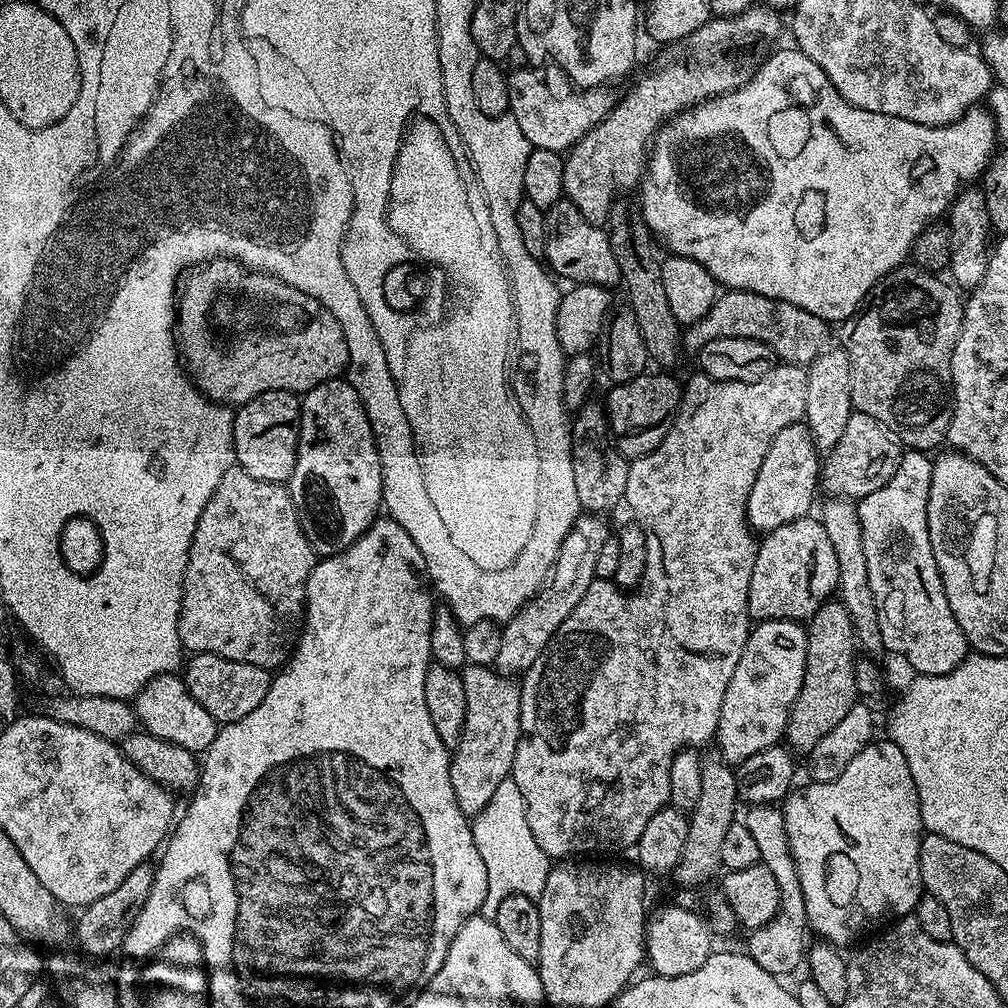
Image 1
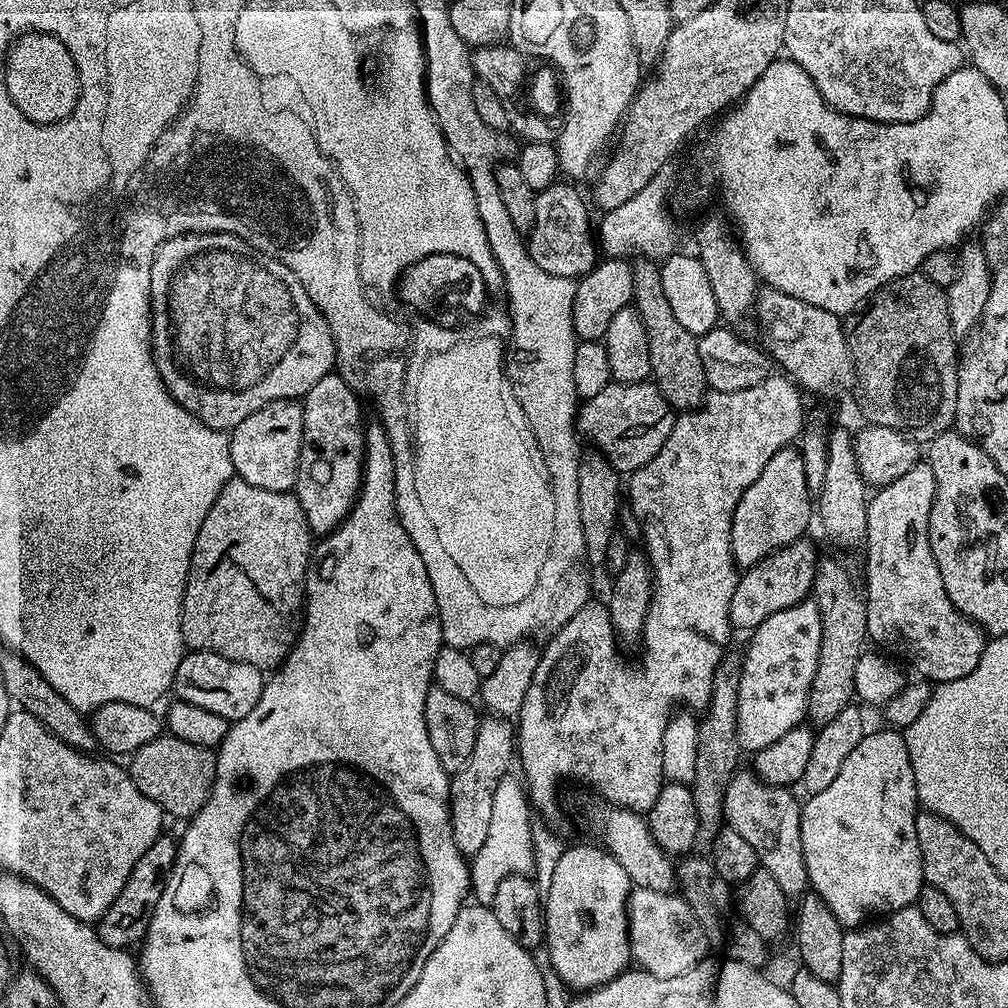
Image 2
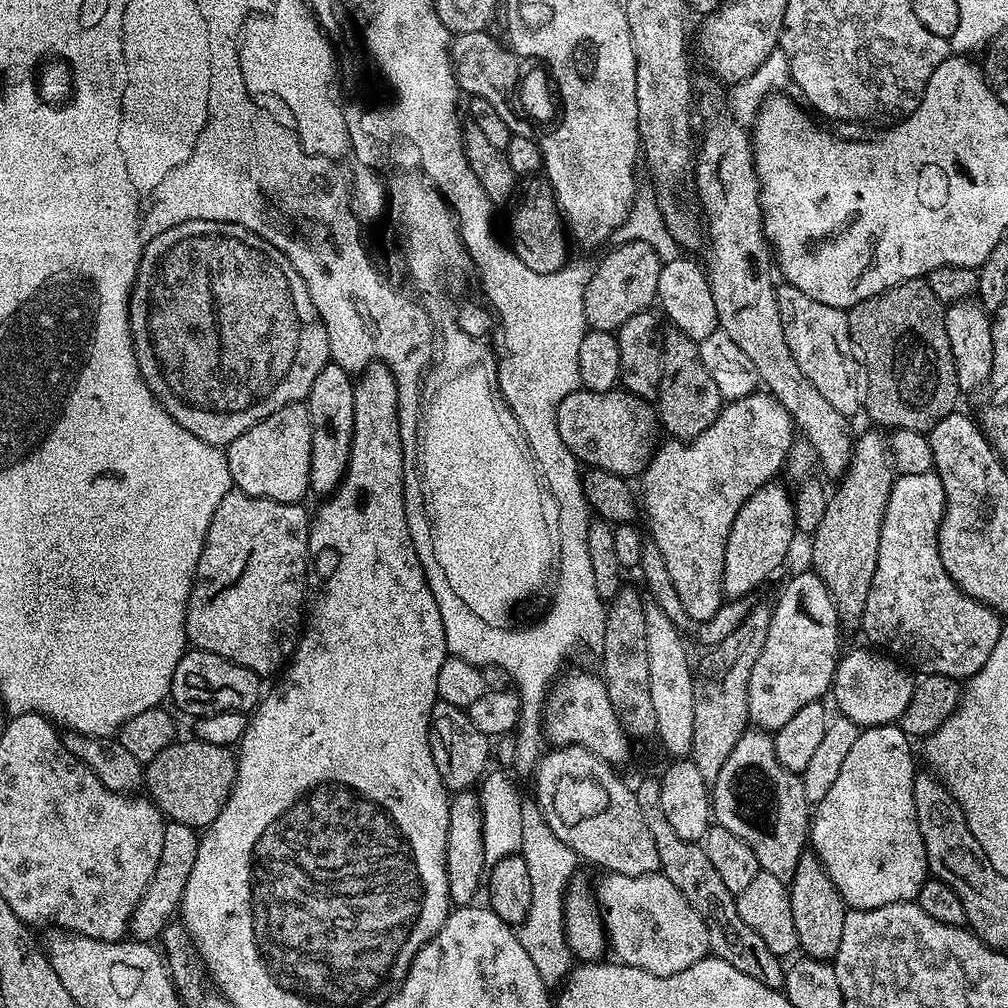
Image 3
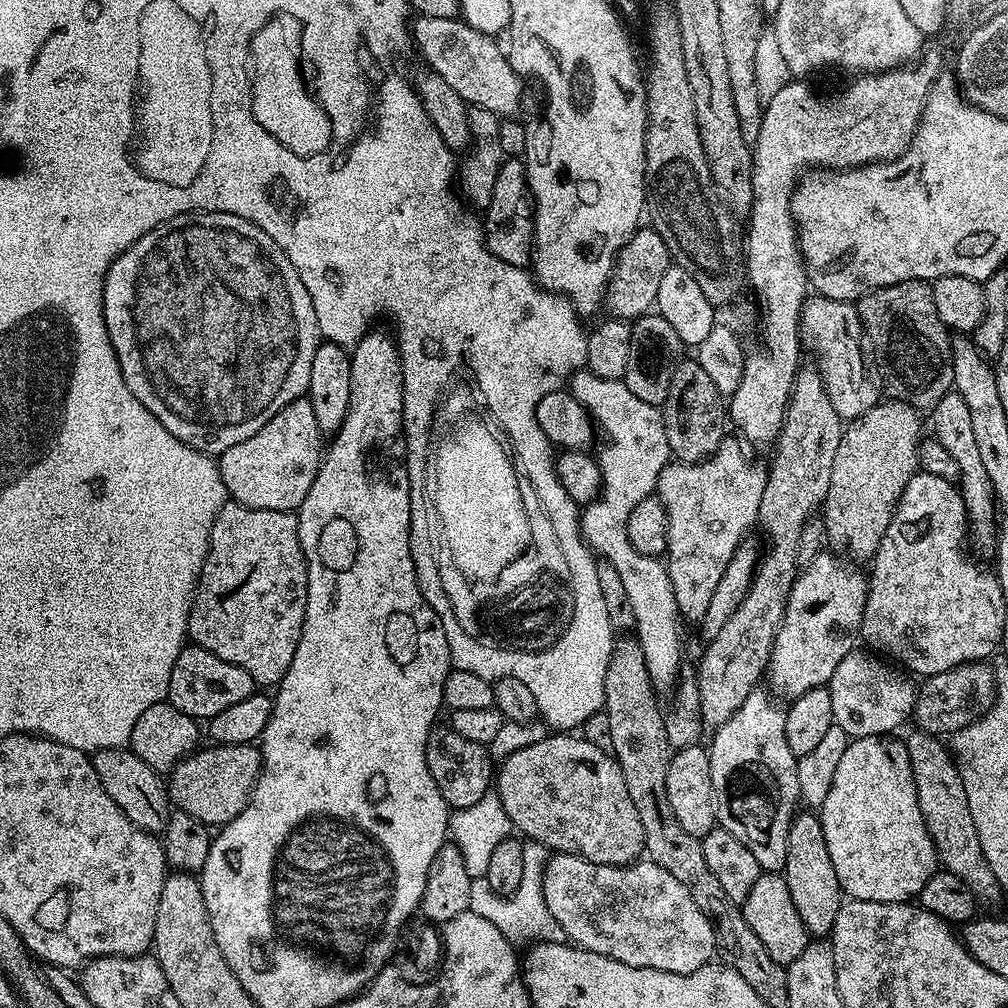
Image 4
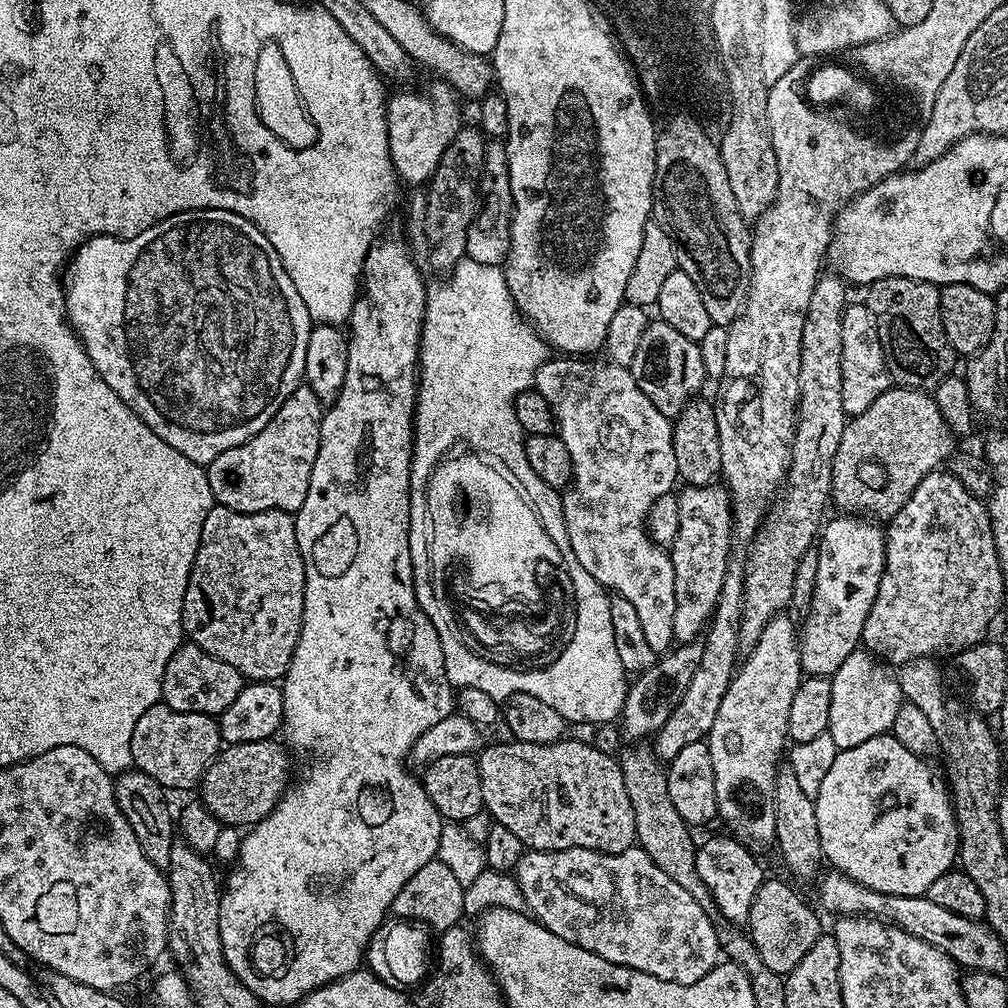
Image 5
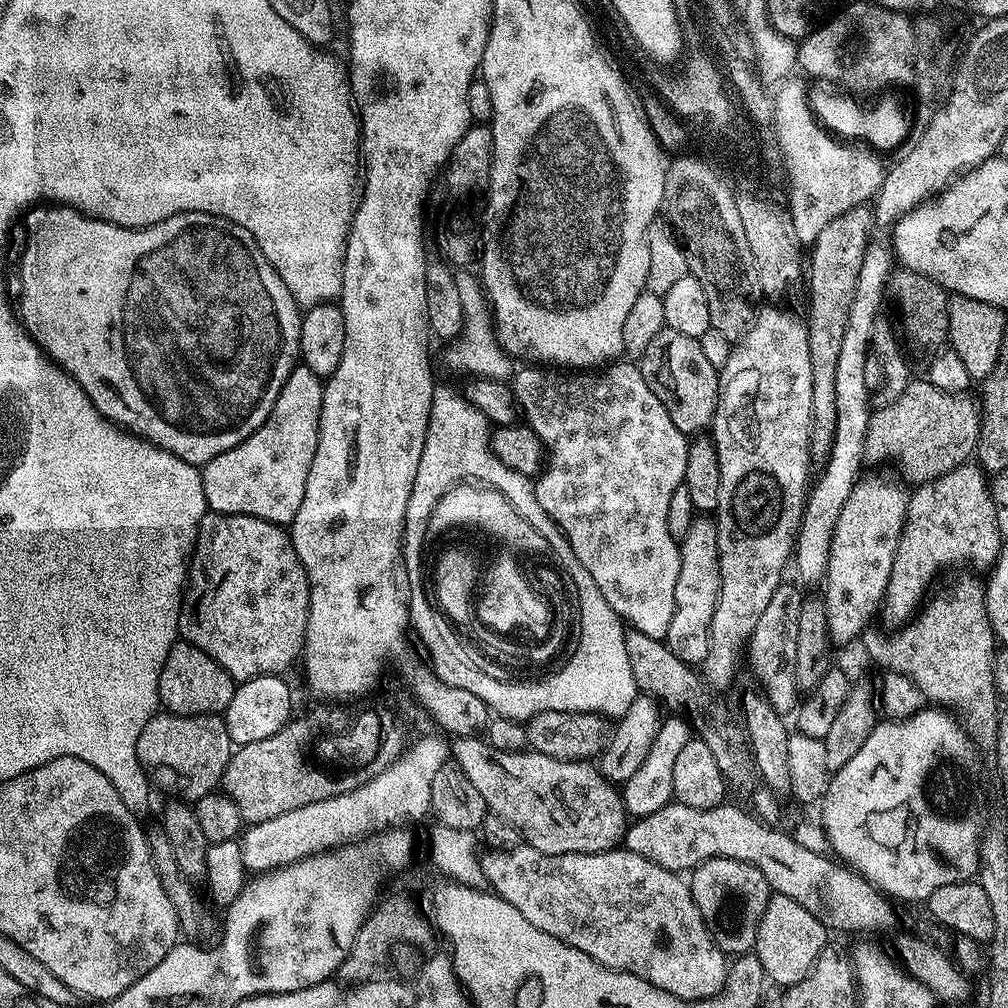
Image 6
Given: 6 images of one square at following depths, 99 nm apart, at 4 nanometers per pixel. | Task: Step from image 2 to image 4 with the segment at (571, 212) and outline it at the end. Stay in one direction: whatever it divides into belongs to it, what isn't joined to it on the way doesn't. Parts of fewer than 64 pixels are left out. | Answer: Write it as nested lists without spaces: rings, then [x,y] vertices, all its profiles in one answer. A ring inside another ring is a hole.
[[[516,158],[505,159],[494,182],[494,194],[482,216],[484,245],[502,262],[524,268],[532,263],[532,193],[528,190],[525,165]]]

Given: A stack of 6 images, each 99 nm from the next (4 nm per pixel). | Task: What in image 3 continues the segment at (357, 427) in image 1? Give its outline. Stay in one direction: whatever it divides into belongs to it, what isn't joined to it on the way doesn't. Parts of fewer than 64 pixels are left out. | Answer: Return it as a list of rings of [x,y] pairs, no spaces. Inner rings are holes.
[[[329,362],[322,374],[314,378],[307,401],[312,427],[310,442],[310,482],[313,493],[335,492],[350,462],[350,446],[354,438],[354,380],[342,366]]]

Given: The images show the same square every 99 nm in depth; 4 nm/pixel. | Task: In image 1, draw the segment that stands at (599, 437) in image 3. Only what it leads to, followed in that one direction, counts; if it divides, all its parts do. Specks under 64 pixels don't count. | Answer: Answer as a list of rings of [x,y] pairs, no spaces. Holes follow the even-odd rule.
[[[649,371],[625,384],[612,384],[609,387],[608,400],[606,399],[608,430],[616,449],[629,458],[645,456],[650,454],[650,450],[657,448],[662,438],[666,438],[668,427],[672,425],[672,420],[680,409],[681,381],[667,376],[667,371],[655,371]]]

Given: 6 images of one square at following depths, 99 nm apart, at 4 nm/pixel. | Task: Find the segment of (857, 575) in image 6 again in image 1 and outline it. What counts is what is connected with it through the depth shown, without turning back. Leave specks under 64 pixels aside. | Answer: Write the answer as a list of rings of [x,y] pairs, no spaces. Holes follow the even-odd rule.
[[[761,620],[749,631],[742,658],[734,666],[722,714],[714,737],[719,755],[738,766],[750,754],[781,743],[788,730],[788,715],[802,690],[806,674],[808,633],[803,623],[794,620]]]

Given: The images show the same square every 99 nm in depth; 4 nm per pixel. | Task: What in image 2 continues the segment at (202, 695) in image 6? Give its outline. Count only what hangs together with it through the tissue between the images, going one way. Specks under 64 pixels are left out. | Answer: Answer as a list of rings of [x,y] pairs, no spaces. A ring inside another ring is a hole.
[[[188,650],[176,671],[174,692],[188,704],[202,706],[202,710],[210,710],[210,714],[222,714],[222,718],[235,722],[246,718],[246,714],[258,706],[265,683],[265,673],[246,662],[231,660],[217,652]]]

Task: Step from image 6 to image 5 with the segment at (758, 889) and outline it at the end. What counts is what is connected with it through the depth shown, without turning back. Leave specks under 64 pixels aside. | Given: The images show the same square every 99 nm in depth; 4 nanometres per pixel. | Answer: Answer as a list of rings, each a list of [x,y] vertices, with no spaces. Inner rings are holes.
[[[731,835],[712,836],[705,844],[696,849],[696,865],[698,878],[710,890],[714,902],[720,911],[720,920],[733,926],[747,925],[750,918],[750,905],[754,903],[754,894],[758,894],[758,886],[762,886],[766,873],[760,869],[756,861],[757,853]]]

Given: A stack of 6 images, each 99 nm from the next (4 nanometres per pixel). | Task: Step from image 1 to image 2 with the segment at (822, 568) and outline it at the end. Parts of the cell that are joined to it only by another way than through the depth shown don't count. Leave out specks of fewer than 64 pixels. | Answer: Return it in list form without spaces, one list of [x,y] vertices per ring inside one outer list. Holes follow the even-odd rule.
[[[808,538],[795,540],[785,548],[770,554],[761,564],[740,572],[740,581],[734,586],[734,598],[730,598],[730,622],[733,629],[751,630],[762,626],[770,614],[786,610],[809,599],[812,583],[816,577],[818,555]]]

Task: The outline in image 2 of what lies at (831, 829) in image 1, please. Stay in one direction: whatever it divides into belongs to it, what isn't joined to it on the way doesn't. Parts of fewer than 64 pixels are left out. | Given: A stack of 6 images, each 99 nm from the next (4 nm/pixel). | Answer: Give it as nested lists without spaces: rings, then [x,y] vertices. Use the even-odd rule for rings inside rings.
[[[887,730],[888,732],[869,731],[854,746],[854,751],[846,758],[846,763],[842,765],[842,770],[838,773],[838,778],[834,778],[834,783],[826,786],[826,790],[818,790],[811,793],[803,801],[800,810],[800,829],[802,830],[802,854],[806,858],[806,874],[811,891],[822,898],[830,906],[834,918],[844,925],[845,929],[851,930],[861,927],[869,918],[877,914],[887,914],[897,912],[903,908],[911,908],[920,897],[920,892],[924,889],[926,883],[924,878],[924,867],[922,866],[922,854],[918,846],[916,837],[916,813],[918,811],[918,801],[916,798],[916,783],[914,782],[914,770],[910,766],[910,754],[906,750],[906,742],[903,735],[896,730]]]

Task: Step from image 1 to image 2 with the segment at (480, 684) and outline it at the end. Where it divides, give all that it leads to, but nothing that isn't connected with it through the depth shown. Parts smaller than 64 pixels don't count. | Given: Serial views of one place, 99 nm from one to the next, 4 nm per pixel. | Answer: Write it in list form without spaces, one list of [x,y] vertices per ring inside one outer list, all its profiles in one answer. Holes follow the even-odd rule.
[[[485,715],[478,726],[478,738],[474,740],[470,762],[454,773],[448,785],[448,817],[452,820],[452,833],[458,850],[466,858],[473,858],[478,850],[482,850],[490,830],[494,790],[498,790],[498,782],[513,771],[517,756],[518,732],[513,721],[502,716]]]

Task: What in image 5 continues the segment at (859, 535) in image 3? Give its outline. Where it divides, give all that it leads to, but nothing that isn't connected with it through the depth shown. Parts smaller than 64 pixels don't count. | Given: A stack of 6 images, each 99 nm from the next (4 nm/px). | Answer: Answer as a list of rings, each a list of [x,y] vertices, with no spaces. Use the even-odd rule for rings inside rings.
[[[889,386],[870,402],[866,410],[862,410],[862,414],[851,417],[844,425],[838,454],[834,454],[831,503],[835,507],[837,504],[840,507],[837,509],[845,513],[887,522],[910,502],[910,494],[918,490],[918,482],[922,482],[926,474],[937,471],[953,455],[956,443],[957,437],[950,426],[946,426],[946,418],[942,418],[938,410],[935,395],[919,392],[917,388]]]

